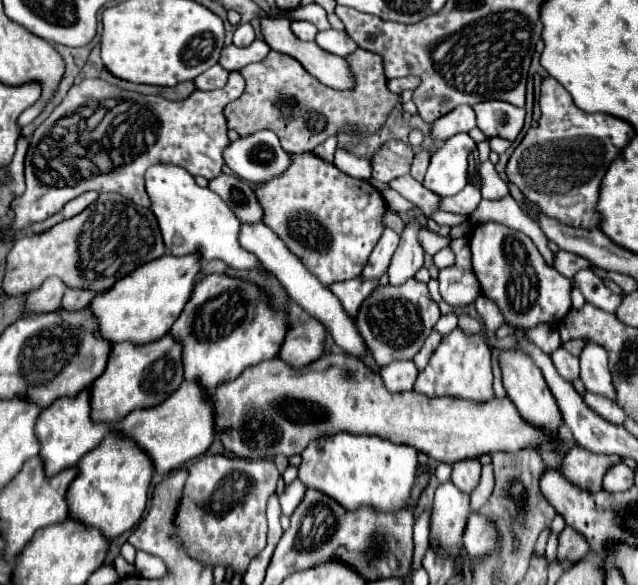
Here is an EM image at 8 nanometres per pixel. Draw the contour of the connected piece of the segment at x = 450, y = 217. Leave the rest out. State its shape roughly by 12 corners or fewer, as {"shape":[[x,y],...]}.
{"shape":[[434,212],[432,218],[438,224],[456,226],[468,216],[454,216],[450,212]]}

